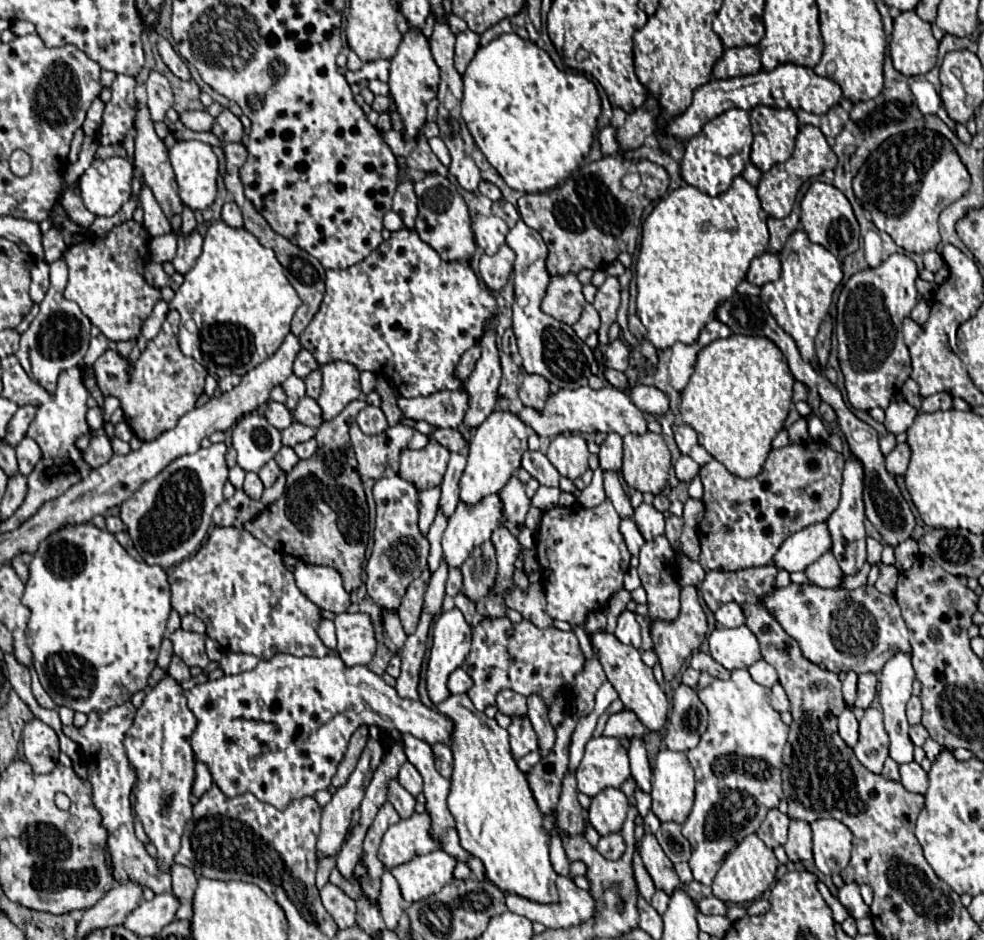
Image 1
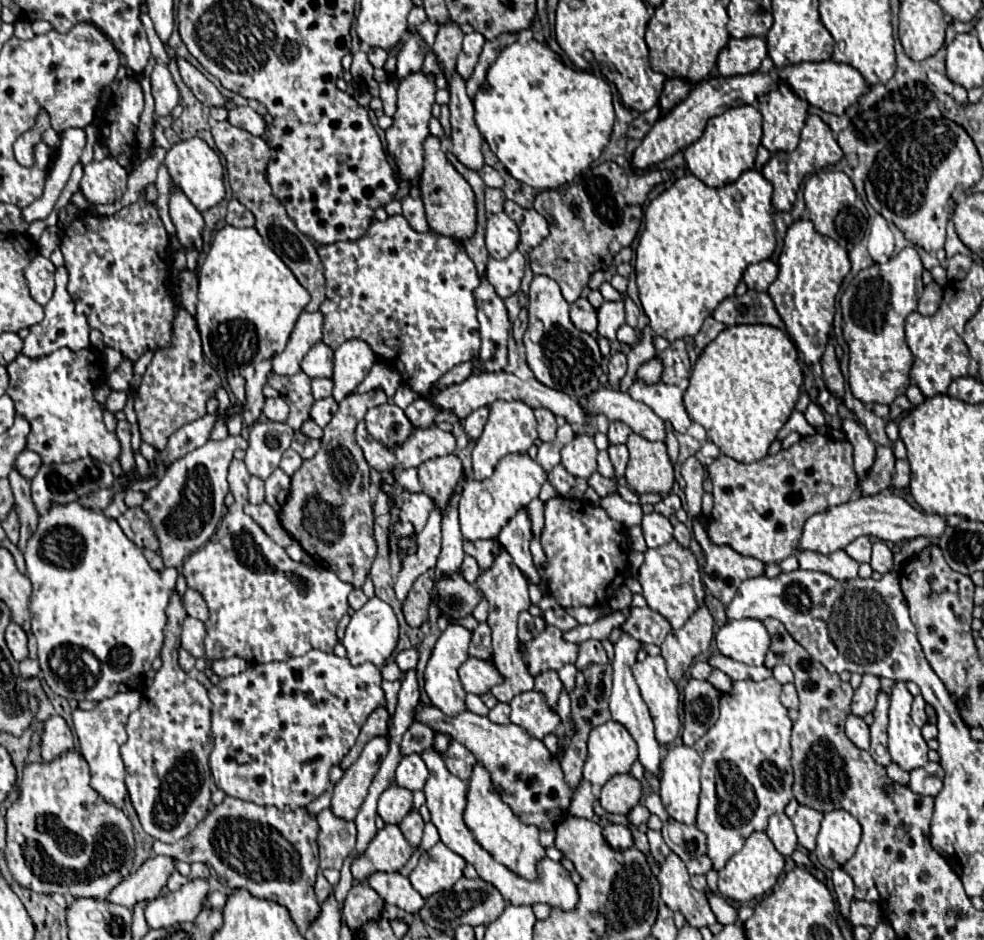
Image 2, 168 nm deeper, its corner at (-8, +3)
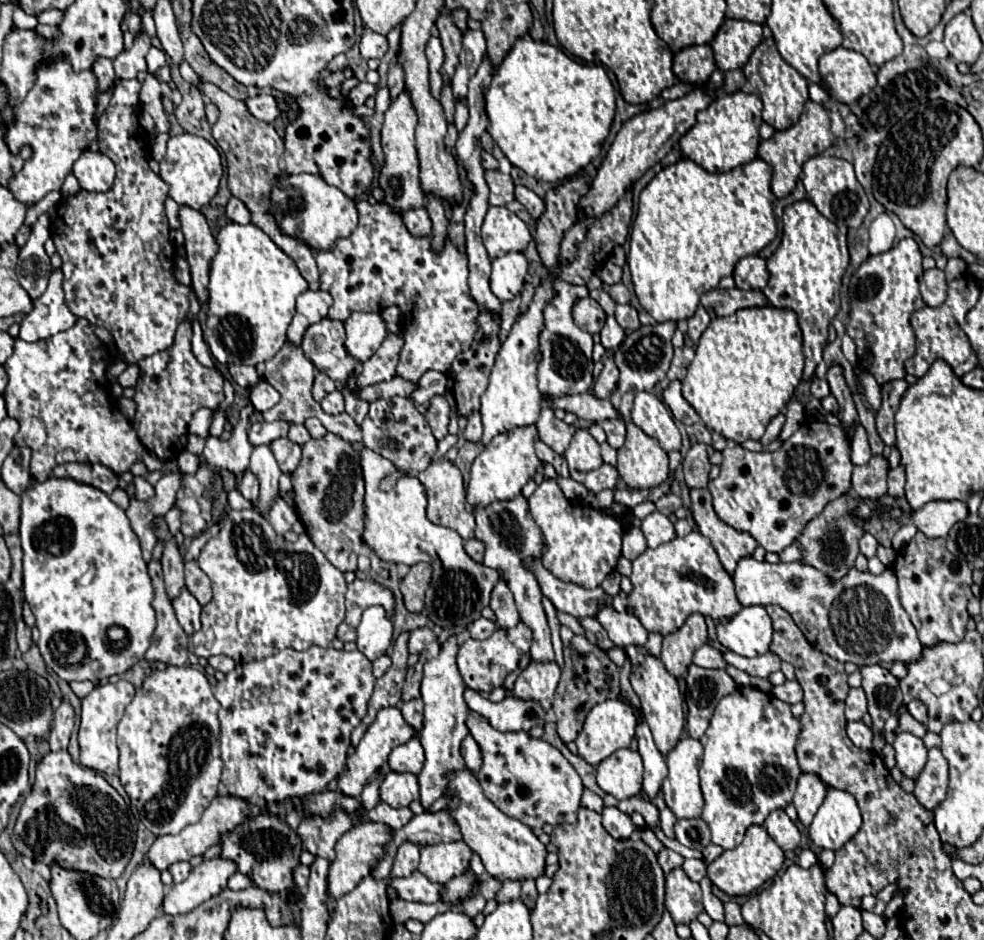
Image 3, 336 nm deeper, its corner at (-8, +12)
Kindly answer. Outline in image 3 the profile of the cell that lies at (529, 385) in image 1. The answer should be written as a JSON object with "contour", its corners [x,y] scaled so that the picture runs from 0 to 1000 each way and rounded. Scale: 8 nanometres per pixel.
{"contour":[[[557,431],[551,433],[551,439],[545,448],[545,459],[549,467],[569,484],[573,482],[573,478],[579,473],[579,467],[581,467],[579,454],[573,448],[569,448]]]}

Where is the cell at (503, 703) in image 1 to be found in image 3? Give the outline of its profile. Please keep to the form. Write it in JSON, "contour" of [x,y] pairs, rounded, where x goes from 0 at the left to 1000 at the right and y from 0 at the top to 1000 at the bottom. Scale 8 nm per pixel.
{"contour":[[[510,607],[506,610],[508,610],[508,616],[500,629],[498,648],[504,654],[506,667],[524,667],[528,663],[526,648],[522,646],[522,635],[518,633],[518,624],[514,624],[514,616],[510,616]]]}

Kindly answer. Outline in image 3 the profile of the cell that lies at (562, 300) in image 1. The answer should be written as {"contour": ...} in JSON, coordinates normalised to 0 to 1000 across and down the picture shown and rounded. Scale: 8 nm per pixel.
{"contour":[[[593,316],[583,324],[583,341],[598,354],[610,354],[614,339],[614,329],[602,316]]]}

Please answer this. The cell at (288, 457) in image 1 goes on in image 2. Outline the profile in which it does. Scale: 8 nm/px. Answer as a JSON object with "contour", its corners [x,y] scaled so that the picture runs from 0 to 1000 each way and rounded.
{"contour":[[[293,477],[293,479],[287,483],[285,498],[287,498],[293,506],[297,506],[297,504],[305,498],[305,494],[307,494],[307,487],[305,487],[305,485],[303,485],[303,481],[299,481],[297,477]]]}

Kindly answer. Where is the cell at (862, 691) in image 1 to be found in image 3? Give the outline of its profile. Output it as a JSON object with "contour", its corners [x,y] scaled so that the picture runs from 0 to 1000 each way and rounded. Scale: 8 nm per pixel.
{"contour":[[[876,731],[864,733],[862,741],[860,741],[860,765],[862,767],[874,767],[876,761],[880,759],[880,737],[876,735]]]}

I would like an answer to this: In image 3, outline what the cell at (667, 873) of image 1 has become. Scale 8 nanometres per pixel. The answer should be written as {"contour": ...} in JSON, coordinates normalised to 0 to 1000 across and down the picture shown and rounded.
{"contour":[[[693,922],[683,924],[677,931],[677,967],[681,969],[685,982],[701,982],[713,969],[713,948]]]}

